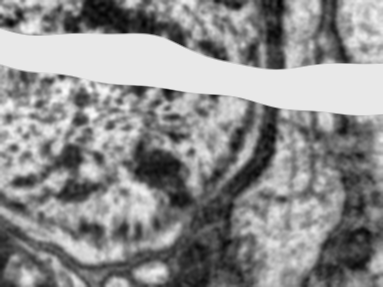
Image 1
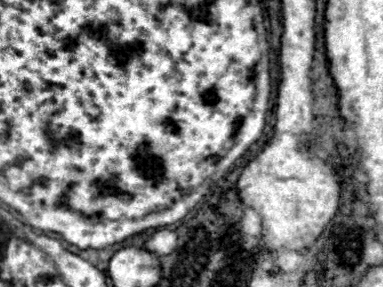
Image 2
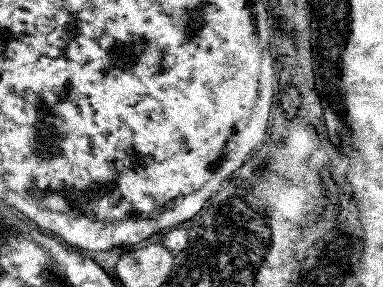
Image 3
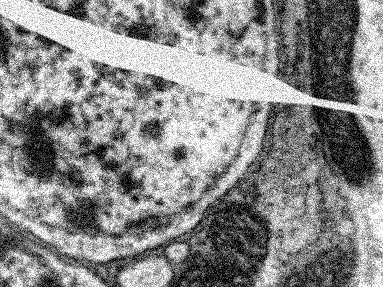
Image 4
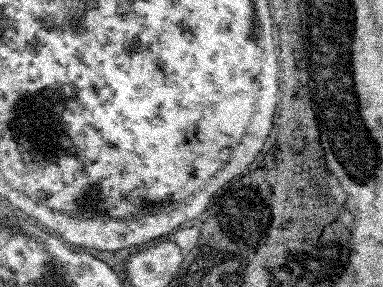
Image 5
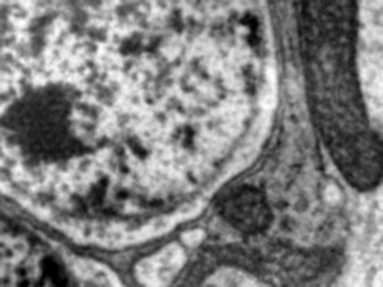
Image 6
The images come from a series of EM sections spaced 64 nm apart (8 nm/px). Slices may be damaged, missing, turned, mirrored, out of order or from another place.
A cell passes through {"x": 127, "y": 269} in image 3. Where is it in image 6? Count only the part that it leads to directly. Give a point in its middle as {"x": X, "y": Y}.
{"x": 154, "y": 273}

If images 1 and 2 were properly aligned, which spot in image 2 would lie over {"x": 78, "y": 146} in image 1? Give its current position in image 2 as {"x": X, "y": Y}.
{"x": 80, "y": 131}

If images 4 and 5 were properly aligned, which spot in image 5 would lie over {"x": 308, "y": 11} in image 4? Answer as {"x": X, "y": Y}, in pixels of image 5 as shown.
{"x": 304, "y": 22}

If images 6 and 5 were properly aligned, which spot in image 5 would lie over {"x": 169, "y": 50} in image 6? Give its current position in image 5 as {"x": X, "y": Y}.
{"x": 169, "y": 50}

